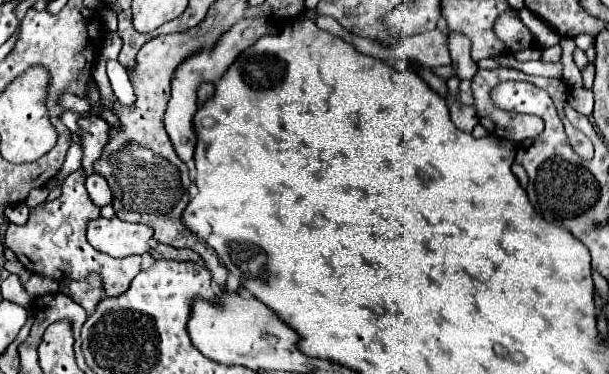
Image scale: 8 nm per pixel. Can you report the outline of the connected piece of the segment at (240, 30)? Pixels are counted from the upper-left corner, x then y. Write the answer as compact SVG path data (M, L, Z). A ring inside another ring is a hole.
M242 19L234 23L234 27L230 27L230 31L226 31L226 35L222 35L222 39L218 39L218 43L210 47L210 51L198 51L198 55L190 55L190 59L186 59L186 63L182 63L178 71L174 71L174 79L170 83L172 95L166 107L164 127L166 127L166 133L170 135L170 141L174 143L174 151L184 163L192 165L192 155L194 155L194 145L196 145L196 137L192 129L192 115L196 113L196 87L202 81L216 83L222 77L222 73L232 65L232 61L238 57L238 53L242 53L252 43L256 43L262 35L276 33L276 31L278 29L270 19Z

